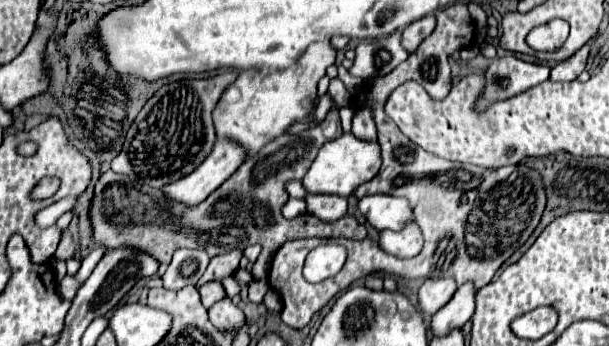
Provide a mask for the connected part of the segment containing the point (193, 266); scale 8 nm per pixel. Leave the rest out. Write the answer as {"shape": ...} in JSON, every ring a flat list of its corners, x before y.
{"shape":[[181,248,173,254,173,260,167,272,163,274,163,286,167,290,179,290,187,284,197,284,207,264,209,264,209,256,205,250]]}

